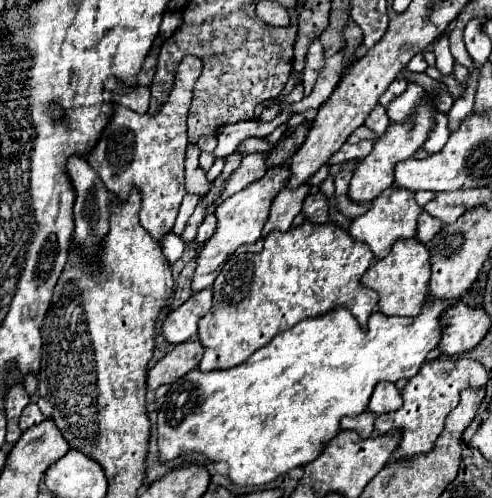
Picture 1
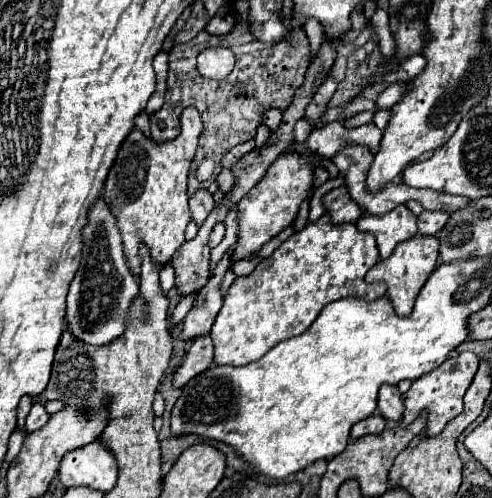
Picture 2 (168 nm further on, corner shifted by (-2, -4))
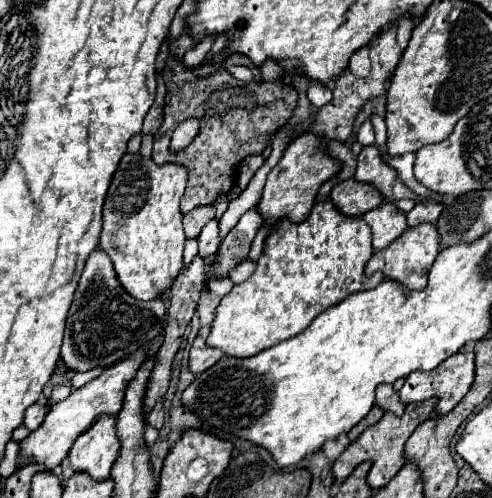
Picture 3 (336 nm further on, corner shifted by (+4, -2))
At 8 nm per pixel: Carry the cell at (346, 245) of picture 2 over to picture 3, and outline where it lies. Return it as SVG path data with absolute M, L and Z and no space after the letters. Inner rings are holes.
M320 198L304 222L292 224L282 220L274 226L274 232L264 242L264 252L258 260L256 272L246 282L236 284L230 294L220 300L206 344L222 350L226 356L250 358L282 340L300 334L322 310L364 288L364 266L372 254L374 250L370 244L368 224L362 218L348 218L340 214L330 198Z

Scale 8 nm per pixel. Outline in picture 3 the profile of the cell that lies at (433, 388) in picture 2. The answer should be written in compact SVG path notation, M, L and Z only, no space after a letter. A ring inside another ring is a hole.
M456 352L450 358L446 358L438 368L430 372L412 372L404 386L400 388L400 402L402 404L412 404L412 402L424 402L432 396L438 396L438 404L434 408L434 414L448 414L460 400L462 396L470 390L474 380L474 354L472 352Z

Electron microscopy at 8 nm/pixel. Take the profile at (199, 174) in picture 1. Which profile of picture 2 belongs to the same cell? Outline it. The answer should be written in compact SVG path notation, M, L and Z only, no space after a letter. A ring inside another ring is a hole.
M198 190L190 198L190 212L192 212L192 220L196 224L202 224L202 220L206 220L206 216L212 212L212 208L214 208L214 200L208 190Z

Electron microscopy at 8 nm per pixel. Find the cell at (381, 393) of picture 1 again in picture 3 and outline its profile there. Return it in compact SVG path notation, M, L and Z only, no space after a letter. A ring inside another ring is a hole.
M380 384L376 388L376 406L380 406L386 412L392 412L396 416L404 414L404 406L398 398L398 392L392 388L392 384Z

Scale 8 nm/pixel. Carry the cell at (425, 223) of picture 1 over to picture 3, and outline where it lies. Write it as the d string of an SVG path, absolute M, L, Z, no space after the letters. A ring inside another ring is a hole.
M416 204L406 216L408 216L408 226L420 226L424 222L436 224L438 216L442 212L442 204Z

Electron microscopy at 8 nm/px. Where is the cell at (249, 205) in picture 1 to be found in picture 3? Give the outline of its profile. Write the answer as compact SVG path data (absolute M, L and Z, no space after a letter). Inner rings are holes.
M304 132L298 138L294 138L292 144L288 144L288 148L284 150L280 162L270 170L260 202L256 204L256 210L264 218L264 224L274 226L280 220L300 222L308 218L314 206L318 188L322 186L322 182L332 178L338 170L340 170L340 162L326 156L324 146L318 136L314 136L312 132Z

